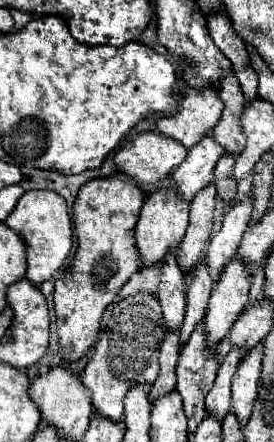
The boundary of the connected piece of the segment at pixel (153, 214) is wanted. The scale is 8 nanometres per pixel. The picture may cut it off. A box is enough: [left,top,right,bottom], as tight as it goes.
[136,188,188,266]

